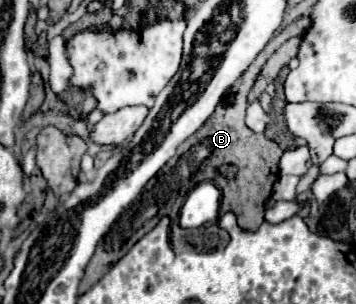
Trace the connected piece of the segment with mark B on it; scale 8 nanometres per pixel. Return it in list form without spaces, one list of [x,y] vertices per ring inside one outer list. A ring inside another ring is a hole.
[[[301,16],[297,22],[293,22],[289,28],[285,28],[283,32],[279,32],[265,48],[263,52],[253,60],[253,64],[243,72],[241,80],[237,80],[237,84],[233,84],[233,88],[229,88],[229,92],[223,96],[221,104],[215,108],[213,116],[189,138],[185,140],[185,144],[181,144],[181,148],[177,150],[177,154],[169,160],[169,164],[165,168],[161,168],[161,172],[157,172],[157,176],[153,176],[153,180],[149,180],[149,184],[145,186],[145,190],[141,192],[141,196],[137,198],[137,202],[131,204],[129,210],[125,210],[121,214],[121,218],[117,220],[117,226],[113,226],[105,238],[99,242],[91,262],[87,264],[85,276],[79,284],[79,288],[93,288],[93,284],[97,284],[97,280],[101,280],[101,276],[105,276],[105,272],[121,258],[129,252],[129,248],[143,238],[159,220],[161,216],[171,216],[171,220],[179,218],[179,210],[185,202],[185,196],[199,184],[205,180],[217,180],[217,186],[223,192],[221,198],[221,210],[233,210],[241,228],[245,230],[255,230],[261,222],[263,222],[263,214],[265,214],[265,206],[271,200],[271,190],[273,190],[273,180],[277,178],[279,172],[279,158],[283,154],[283,150],[277,146],[277,142],[269,140],[265,134],[255,134],[253,130],[249,130],[249,126],[245,124],[245,110],[247,110],[247,94],[259,74],[259,70],[263,68],[263,64],[267,62],[267,58],[289,38],[293,36],[301,36],[305,32],[305,28],[309,28],[309,18]],[[221,164],[235,164],[239,168],[237,178],[233,182],[225,182],[219,180],[221,176],[217,176],[217,166]]]

